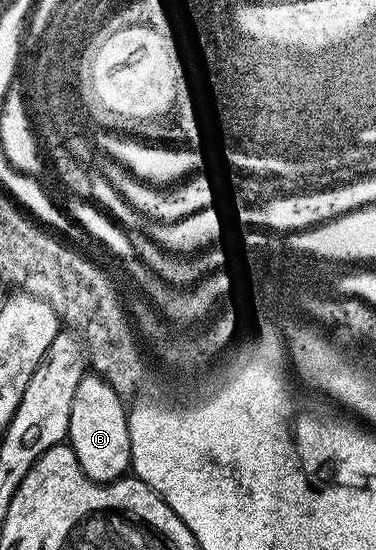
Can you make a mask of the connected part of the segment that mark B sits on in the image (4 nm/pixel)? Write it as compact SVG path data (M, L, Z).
M85 375L77 383L73 407L69 411L67 441L77 455L81 471L91 481L118 481L131 469L131 444L127 415L129 409L105 378Z

